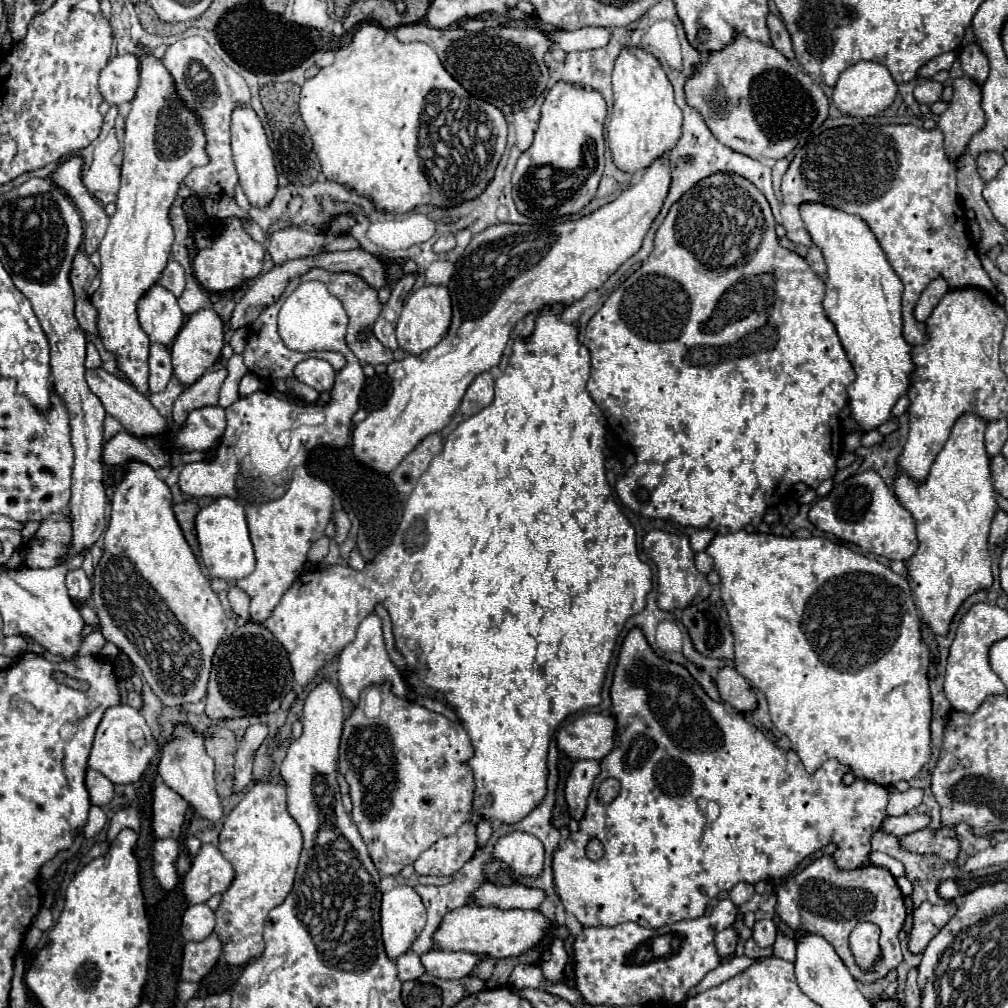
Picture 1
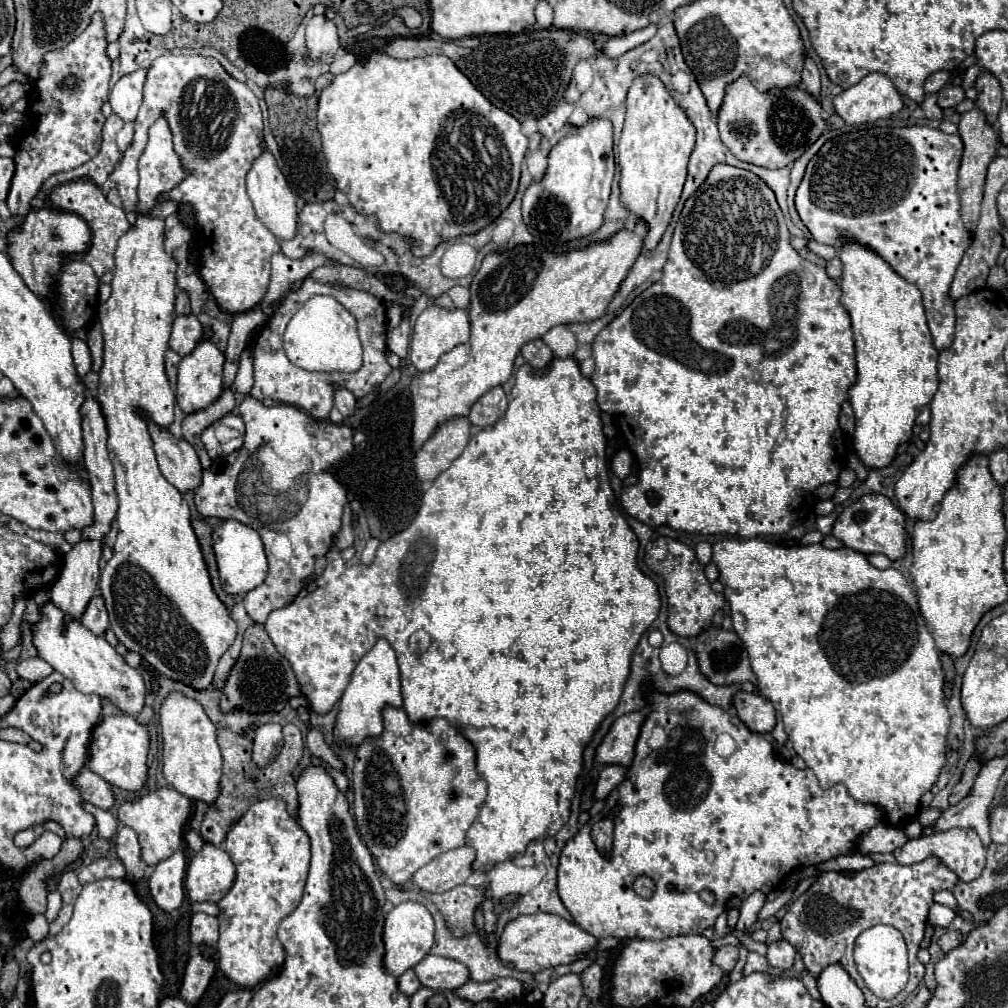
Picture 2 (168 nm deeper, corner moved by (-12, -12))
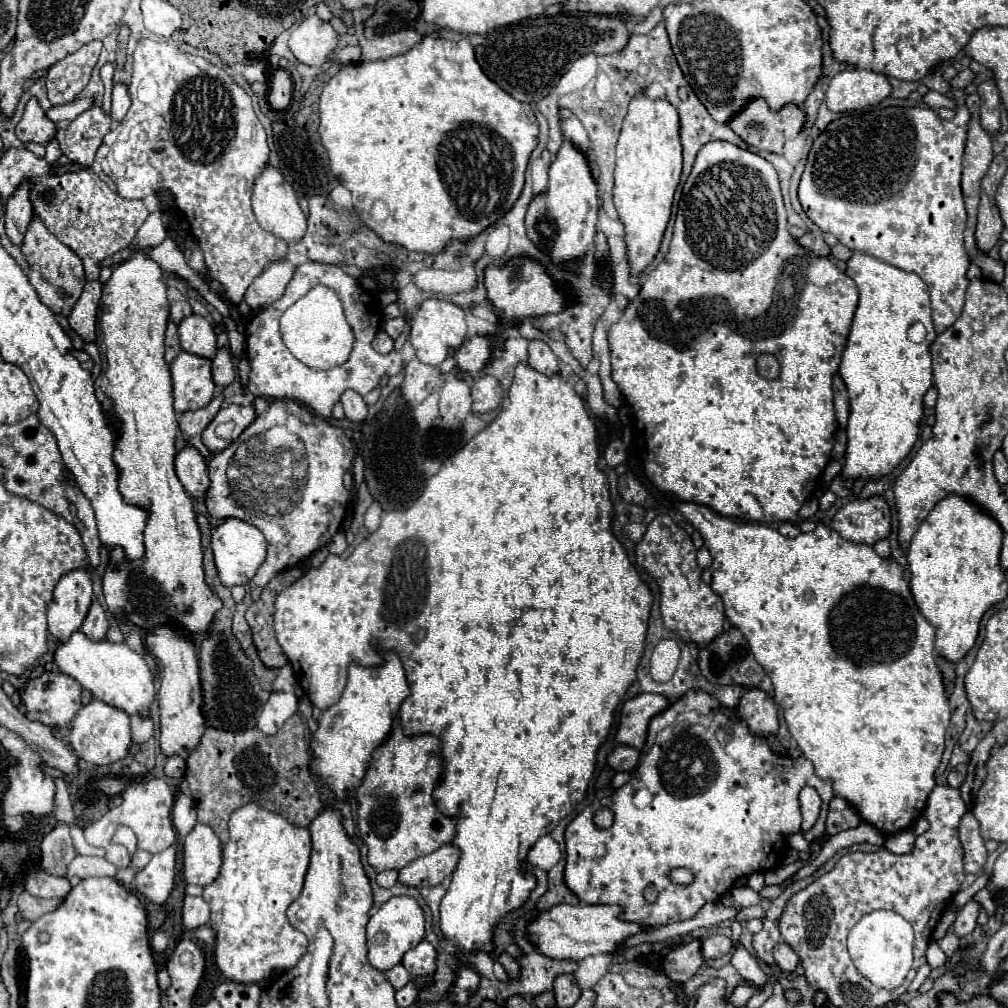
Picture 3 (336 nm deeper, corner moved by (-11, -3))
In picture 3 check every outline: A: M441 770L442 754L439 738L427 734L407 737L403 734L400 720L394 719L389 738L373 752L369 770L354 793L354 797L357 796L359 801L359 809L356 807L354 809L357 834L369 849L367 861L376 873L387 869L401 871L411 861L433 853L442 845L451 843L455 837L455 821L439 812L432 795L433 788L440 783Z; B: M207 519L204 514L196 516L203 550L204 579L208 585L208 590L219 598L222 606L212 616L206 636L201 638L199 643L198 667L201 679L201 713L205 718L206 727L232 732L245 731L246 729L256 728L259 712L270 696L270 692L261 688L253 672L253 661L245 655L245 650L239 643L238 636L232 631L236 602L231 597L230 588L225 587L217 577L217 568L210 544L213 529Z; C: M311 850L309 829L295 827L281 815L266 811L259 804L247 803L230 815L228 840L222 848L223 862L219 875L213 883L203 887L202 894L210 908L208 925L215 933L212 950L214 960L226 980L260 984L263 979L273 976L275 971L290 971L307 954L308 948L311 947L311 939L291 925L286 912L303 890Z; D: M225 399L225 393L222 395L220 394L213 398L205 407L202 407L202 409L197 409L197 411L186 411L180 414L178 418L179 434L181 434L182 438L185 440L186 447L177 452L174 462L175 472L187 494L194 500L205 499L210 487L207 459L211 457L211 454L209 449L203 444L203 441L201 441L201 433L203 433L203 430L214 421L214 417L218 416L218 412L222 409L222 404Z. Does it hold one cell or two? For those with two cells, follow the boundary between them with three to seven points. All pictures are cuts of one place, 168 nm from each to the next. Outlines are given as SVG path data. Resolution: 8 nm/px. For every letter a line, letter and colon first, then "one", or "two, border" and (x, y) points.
A: one
B: one
C: one
D: two, border (186, 444), (190, 444), (206, 459)

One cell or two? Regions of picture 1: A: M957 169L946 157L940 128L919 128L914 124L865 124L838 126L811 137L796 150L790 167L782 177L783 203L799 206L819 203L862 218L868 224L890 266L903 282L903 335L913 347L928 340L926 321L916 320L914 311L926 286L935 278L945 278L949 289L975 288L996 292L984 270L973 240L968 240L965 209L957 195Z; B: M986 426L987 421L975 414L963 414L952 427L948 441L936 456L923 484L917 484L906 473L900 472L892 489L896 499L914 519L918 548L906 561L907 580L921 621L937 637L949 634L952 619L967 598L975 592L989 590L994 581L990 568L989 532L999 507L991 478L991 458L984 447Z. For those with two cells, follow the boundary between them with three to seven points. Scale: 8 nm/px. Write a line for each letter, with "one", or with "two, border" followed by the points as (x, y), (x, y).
A: one
B: one

